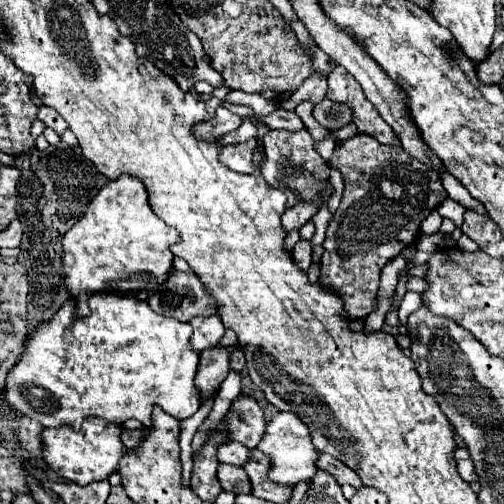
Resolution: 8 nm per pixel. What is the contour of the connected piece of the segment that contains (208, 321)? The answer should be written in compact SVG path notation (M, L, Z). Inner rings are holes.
M208 316L208 318L192 318L190 320L192 328L194 328L194 334L192 334L192 348L196 352L202 352L206 348L212 348L212 346L218 346L220 338L224 336L224 324L220 322L220 318L214 316Z

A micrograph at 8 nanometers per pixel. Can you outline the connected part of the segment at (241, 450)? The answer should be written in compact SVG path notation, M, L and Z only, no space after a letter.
M230 440L218 448L218 460L234 466L244 466L250 460L250 454L252 450L236 440Z

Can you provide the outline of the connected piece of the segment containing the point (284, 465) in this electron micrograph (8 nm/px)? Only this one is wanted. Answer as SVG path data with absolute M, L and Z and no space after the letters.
M278 412L266 426L266 434L260 440L258 448L270 456L272 460L272 470L270 470L270 478L274 482L280 482L282 486L294 486L306 478L312 478L316 474L316 458L318 452L312 446L312 438L310 438L310 430L308 426L304 426L304 422L300 422L300 418L296 418L296 414L288 414L288 412Z

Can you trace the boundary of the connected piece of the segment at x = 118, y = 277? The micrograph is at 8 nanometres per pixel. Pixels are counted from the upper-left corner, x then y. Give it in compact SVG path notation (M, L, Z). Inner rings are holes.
M120 176L114 182L106 182L104 188L90 200L84 216L64 234L62 238L62 266L66 274L66 288L72 300L76 300L76 318L84 318L90 314L88 298L96 292L116 294L116 296L134 296L134 298L148 298L160 288L160 282L164 282L164 274L172 270L172 254L170 246L178 242L176 230L166 226L164 220L156 218L152 214L152 208L148 206L148 194L140 180L132 176Z

